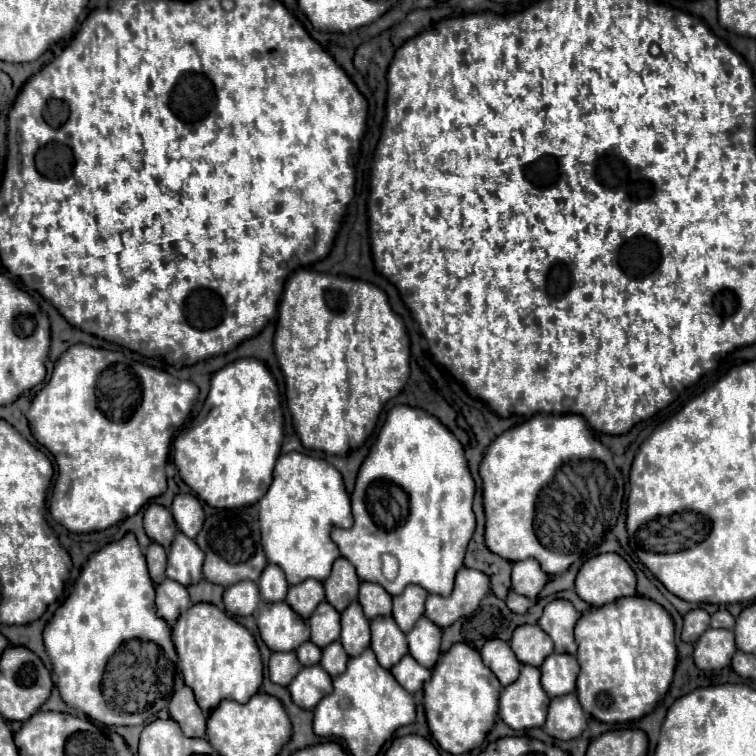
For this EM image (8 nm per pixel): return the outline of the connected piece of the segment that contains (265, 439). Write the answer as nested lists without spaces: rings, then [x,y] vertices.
[[[240,358],[212,374],[210,392],[198,416],[174,440],[174,464],[180,478],[214,508],[240,508],[256,504],[272,484],[272,468],[282,444],[282,408],[278,386],[268,366],[256,358]]]

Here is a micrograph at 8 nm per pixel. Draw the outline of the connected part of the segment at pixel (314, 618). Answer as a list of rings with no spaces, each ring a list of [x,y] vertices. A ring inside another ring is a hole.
[[[326,600],[318,604],[316,612],[308,618],[308,624],[312,630],[312,642],[318,648],[324,648],[340,638],[340,612],[336,612],[336,608],[332,608]]]

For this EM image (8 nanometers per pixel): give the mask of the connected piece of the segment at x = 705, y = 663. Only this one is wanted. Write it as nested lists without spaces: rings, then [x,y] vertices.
[[[708,628],[694,644],[694,662],[700,670],[720,670],[730,664],[736,652],[732,630]]]

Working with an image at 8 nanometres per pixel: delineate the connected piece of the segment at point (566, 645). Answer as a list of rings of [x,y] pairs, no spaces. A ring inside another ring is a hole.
[[[552,600],[544,608],[544,614],[538,620],[538,626],[554,640],[554,652],[576,654],[576,642],[574,642],[572,630],[578,618],[580,614],[568,600]]]

